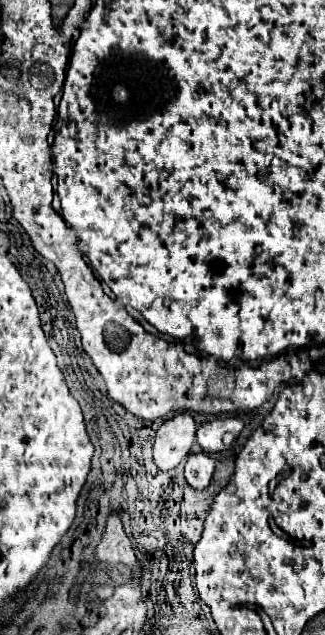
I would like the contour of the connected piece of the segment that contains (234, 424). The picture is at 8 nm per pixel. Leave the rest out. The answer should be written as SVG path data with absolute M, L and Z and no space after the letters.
M225 416L225 418L213 418L209 422L203 422L197 430L197 442L201 444L201 448L209 454L213 452L223 452L223 436L227 432L239 436L239 432L243 430L243 420L235 418L235 416Z

